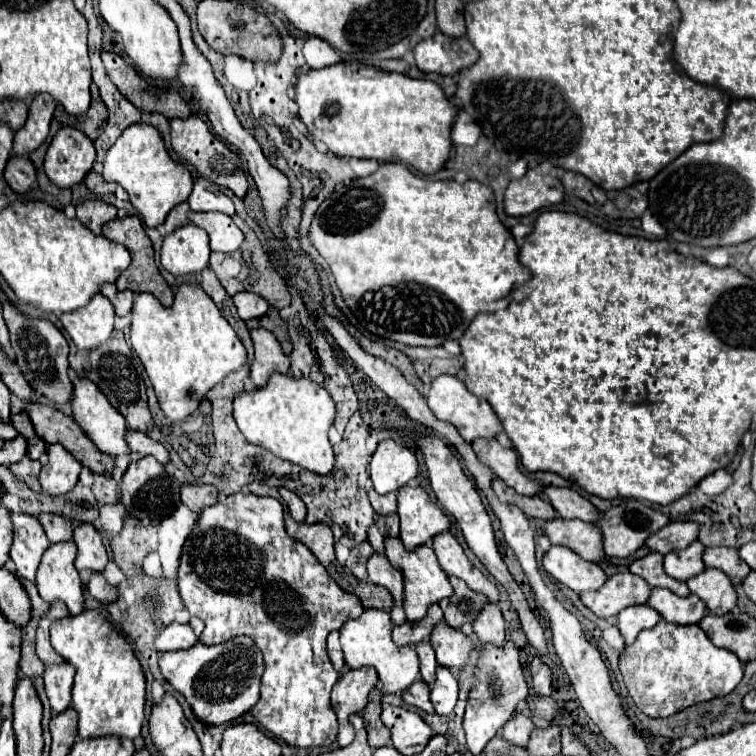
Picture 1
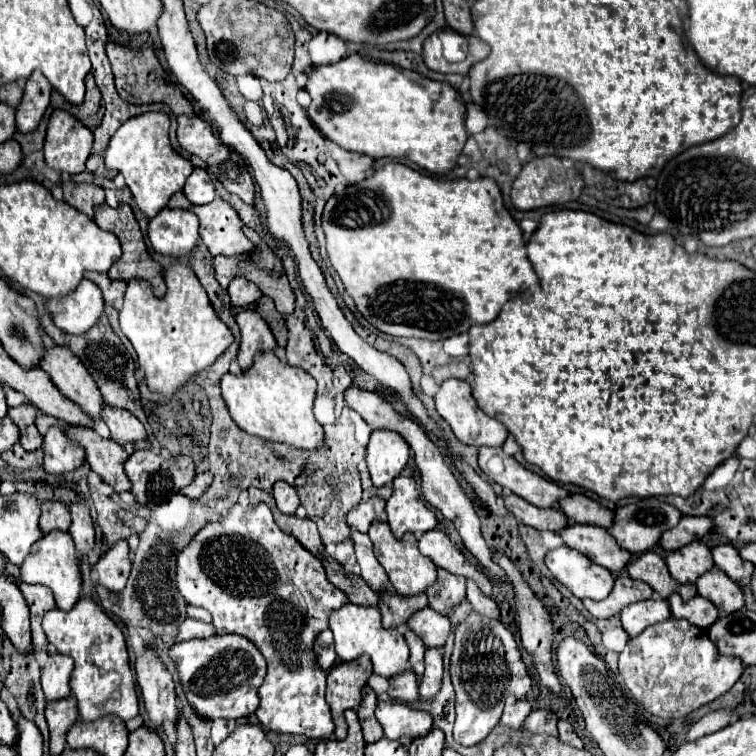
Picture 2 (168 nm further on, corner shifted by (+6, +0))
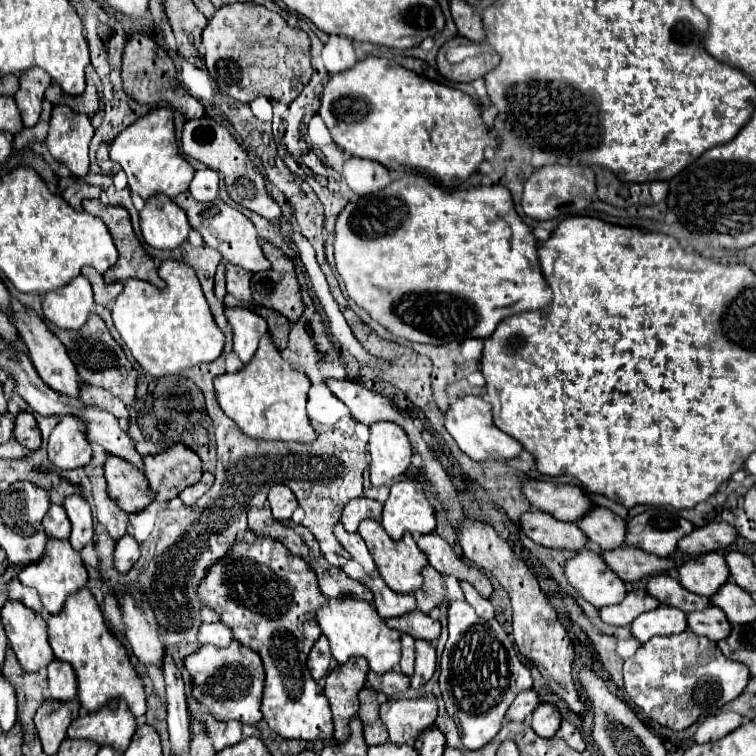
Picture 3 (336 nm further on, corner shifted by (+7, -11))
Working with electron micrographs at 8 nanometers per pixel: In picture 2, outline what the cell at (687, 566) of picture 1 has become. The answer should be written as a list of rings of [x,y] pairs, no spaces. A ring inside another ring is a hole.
[[[695,540],[687,546],[683,546],[681,550],[675,550],[667,556],[667,566],[671,576],[677,582],[691,582],[695,584],[699,576],[703,576],[705,572],[709,572],[715,564],[713,564],[713,556],[711,556],[711,548],[705,546],[703,542]]]

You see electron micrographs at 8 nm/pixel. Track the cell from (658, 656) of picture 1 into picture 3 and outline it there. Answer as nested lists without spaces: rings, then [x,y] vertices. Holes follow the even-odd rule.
[[[690,629],[678,635],[652,637],[624,661],[624,689],[628,697],[650,719],[672,731],[688,729],[702,715],[710,715],[736,699],[744,691],[748,679],[750,671],[744,663],[724,659],[716,643]]]

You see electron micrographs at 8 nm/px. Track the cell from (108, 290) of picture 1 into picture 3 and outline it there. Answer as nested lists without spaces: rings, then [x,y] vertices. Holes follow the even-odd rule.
[[[84,267],[82,275],[90,281],[92,289],[94,289],[94,301],[98,305],[104,305],[104,307],[112,307],[112,303],[116,301],[116,297],[122,293],[122,283],[106,283],[102,279],[102,275],[96,275],[96,271],[92,267]]]

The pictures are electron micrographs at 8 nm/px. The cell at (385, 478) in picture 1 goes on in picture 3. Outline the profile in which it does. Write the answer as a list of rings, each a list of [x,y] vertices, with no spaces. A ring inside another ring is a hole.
[[[376,423],[370,427],[370,481],[374,487],[388,485],[410,467],[412,447],[408,437],[394,423]]]

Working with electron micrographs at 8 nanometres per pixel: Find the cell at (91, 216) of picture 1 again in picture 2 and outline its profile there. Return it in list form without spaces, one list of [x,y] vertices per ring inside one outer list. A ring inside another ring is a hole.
[[[69,180],[63,182],[61,188],[65,192],[65,202],[87,216],[93,216],[93,206],[105,202],[105,192],[97,184],[75,184]]]

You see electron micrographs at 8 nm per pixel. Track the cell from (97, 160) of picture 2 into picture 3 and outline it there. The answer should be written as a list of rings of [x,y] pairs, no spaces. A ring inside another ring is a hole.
[[[104,145],[102,149],[98,149],[96,163],[98,163],[98,167],[102,169],[102,173],[106,173],[106,175],[116,175],[116,173],[122,169],[118,163],[112,163],[112,161],[110,161],[110,157],[108,157],[108,147],[106,147],[106,145]]]

